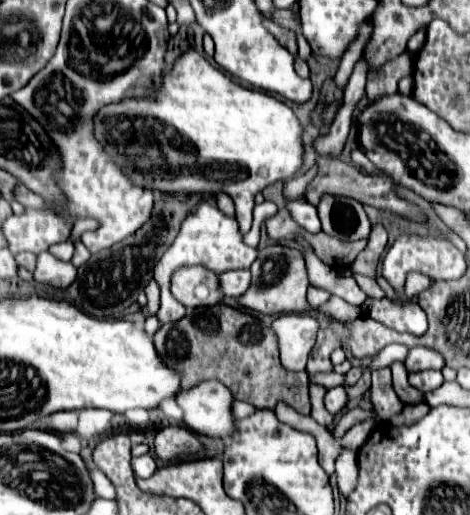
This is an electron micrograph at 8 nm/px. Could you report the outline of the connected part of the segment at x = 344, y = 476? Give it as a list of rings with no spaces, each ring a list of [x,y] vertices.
[[[343,448],[335,460],[335,478],[337,478],[337,486],[343,492],[343,496],[347,496],[353,488],[355,488],[355,480],[357,480],[357,460],[355,460],[355,452]]]

